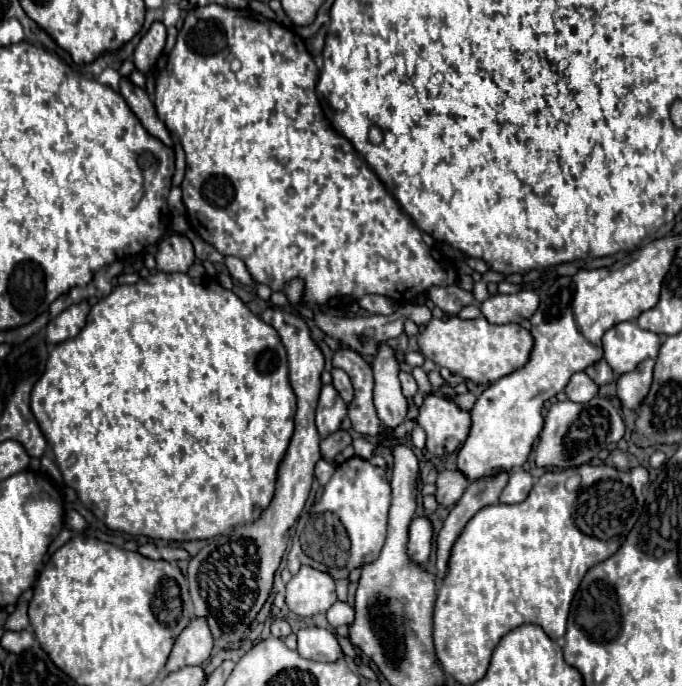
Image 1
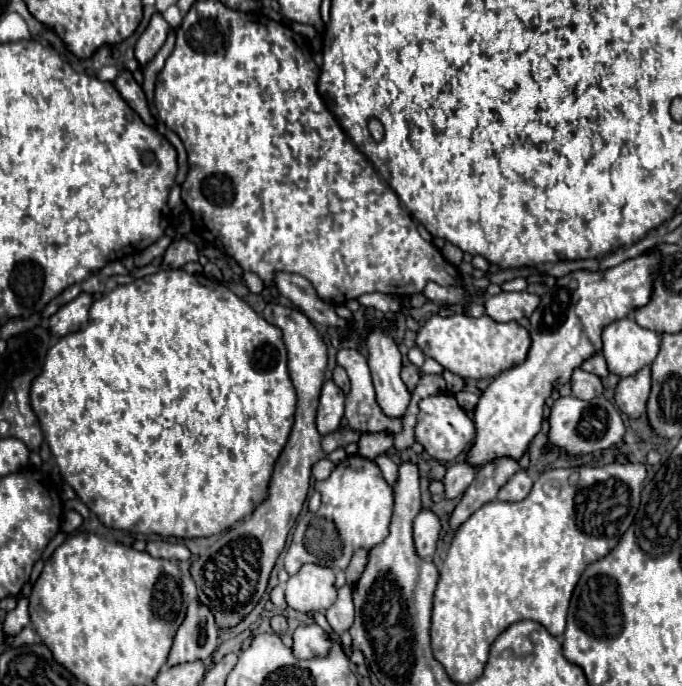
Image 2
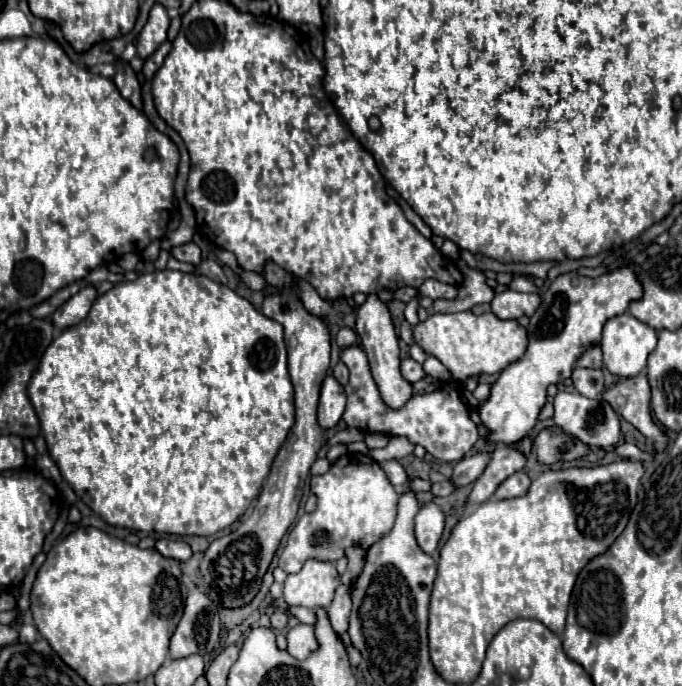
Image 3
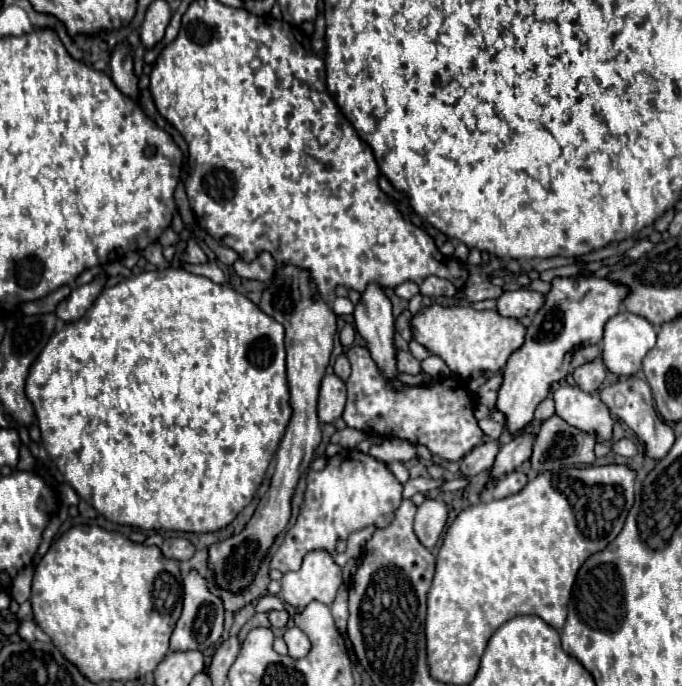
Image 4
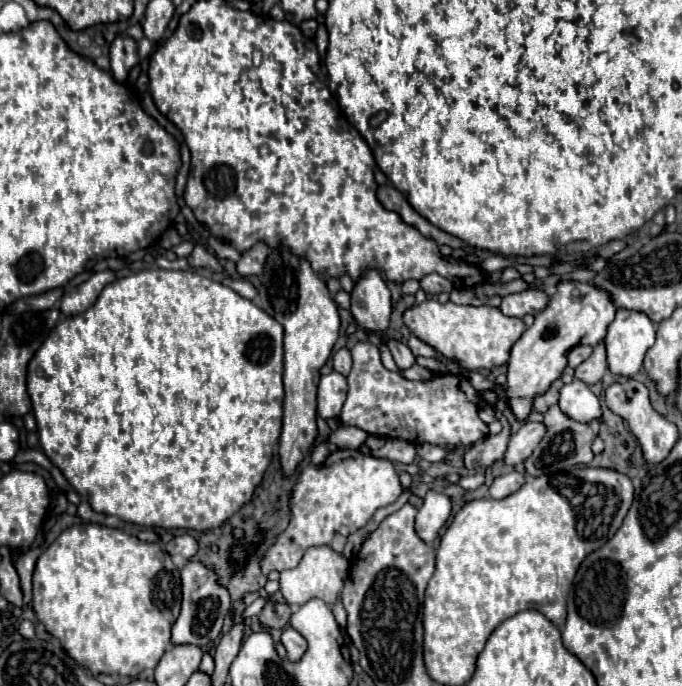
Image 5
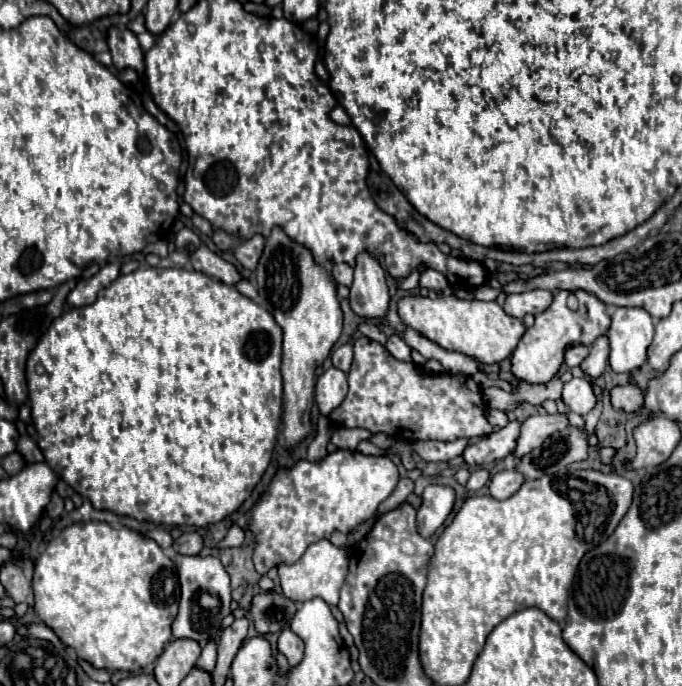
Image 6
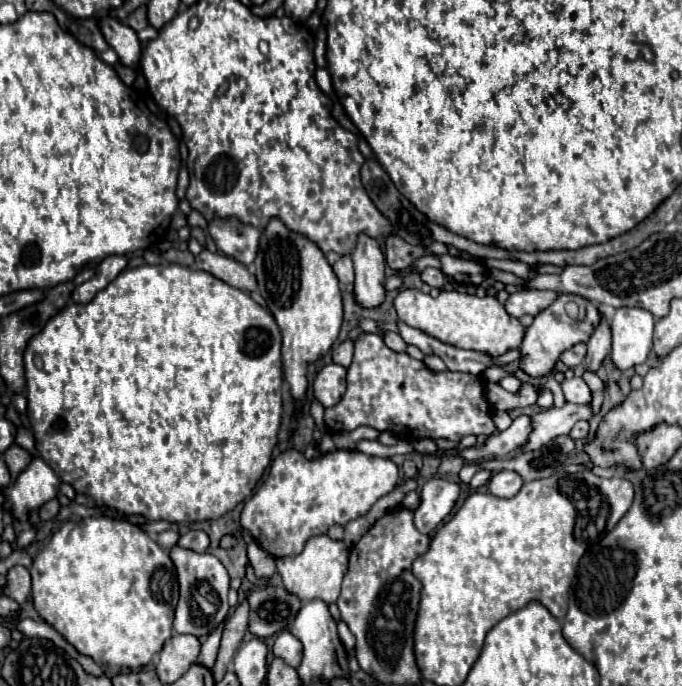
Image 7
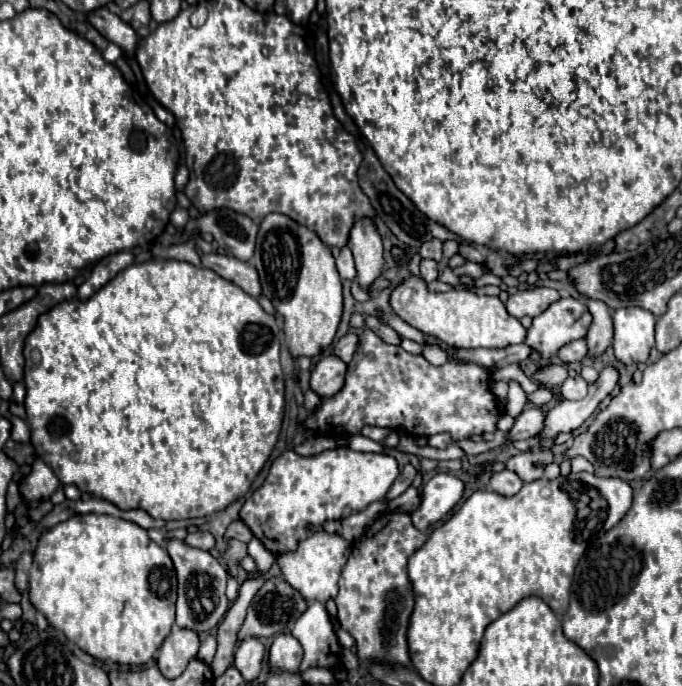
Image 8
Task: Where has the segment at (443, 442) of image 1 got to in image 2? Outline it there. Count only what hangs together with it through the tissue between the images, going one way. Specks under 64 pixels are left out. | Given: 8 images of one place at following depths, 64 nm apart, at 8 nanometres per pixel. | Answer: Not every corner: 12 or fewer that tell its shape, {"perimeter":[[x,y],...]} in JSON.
{"perimeter":[[444,392],[420,400],[418,442],[452,462],[474,422]]}

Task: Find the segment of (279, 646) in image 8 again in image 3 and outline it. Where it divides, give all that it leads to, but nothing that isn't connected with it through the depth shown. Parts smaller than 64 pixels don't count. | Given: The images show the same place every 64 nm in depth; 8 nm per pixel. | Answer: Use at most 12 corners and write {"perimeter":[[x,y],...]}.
{"perimeter":[[298,624],[288,632],[288,652],[306,660],[318,650],[314,626]]}

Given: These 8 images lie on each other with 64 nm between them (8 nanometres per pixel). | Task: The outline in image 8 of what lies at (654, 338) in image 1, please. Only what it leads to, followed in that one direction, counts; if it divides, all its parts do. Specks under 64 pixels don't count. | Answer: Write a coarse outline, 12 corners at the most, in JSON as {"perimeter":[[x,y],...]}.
{"perimeter":[[630,306],[614,312],[614,354],[646,362],[654,314]]}

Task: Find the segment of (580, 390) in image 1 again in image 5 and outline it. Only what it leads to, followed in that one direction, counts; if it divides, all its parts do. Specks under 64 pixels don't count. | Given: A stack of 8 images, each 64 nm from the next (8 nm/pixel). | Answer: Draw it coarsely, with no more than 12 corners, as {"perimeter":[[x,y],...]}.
{"perimeter":[[604,344],[574,370],[574,378],[584,384],[602,380],[606,366]]}

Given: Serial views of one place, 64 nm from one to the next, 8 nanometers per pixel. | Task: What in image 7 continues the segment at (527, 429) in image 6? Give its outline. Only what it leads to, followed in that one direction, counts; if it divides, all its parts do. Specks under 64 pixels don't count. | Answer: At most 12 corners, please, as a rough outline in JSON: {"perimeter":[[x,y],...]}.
{"perimeter":[[590,406],[542,410],[522,450],[538,450],[590,420]]}

